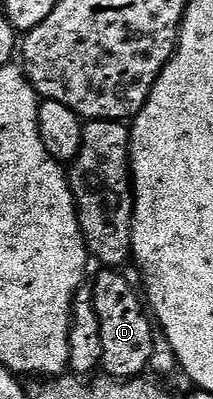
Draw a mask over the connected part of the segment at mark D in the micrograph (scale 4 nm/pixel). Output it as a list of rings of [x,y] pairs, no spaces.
[[[104,268],[100,272],[91,289],[94,310],[98,310],[98,327],[102,330],[102,368],[116,380],[135,380],[147,373],[144,371],[156,352],[154,320],[141,293],[135,292],[121,271]]]

